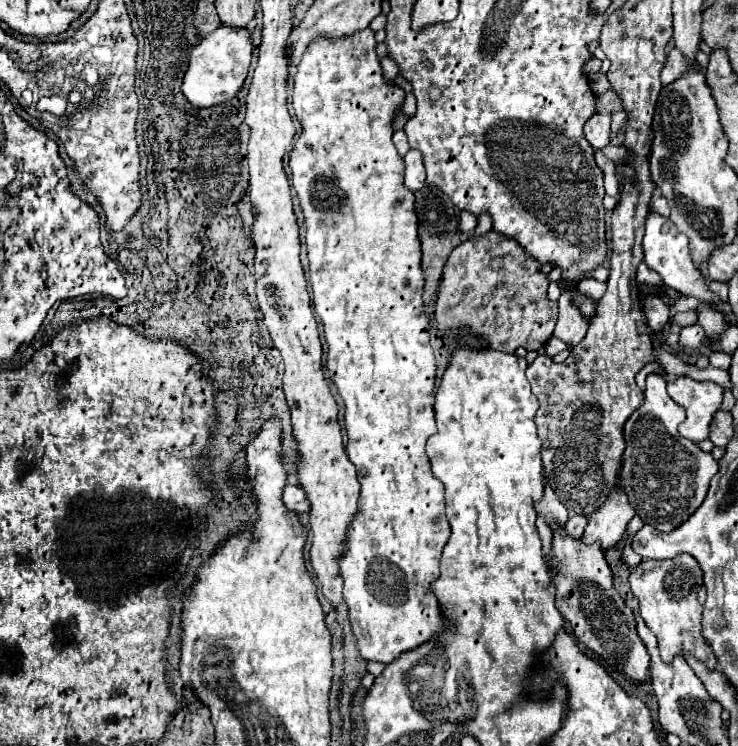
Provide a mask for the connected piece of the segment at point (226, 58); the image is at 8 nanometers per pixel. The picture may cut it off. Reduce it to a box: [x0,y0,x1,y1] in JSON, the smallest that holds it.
[182,25,252,107]

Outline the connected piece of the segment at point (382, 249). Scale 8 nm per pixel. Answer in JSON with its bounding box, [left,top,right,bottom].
[290,27,450,663]

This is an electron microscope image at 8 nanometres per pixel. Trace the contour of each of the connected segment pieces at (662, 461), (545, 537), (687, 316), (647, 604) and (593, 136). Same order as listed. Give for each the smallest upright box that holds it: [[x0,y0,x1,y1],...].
[[620,373,718,533],[536,515,552,556],[672,313,697,327],[630,553,718,667],[584,113,610,167]]

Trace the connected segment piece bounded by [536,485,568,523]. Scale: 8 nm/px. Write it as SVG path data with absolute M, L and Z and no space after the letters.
M550 485L544 487L544 495L540 501L536 501L536 511L542 513L546 519L556 519L560 523L568 521L568 509L564 507L564 503L556 497L556 493L552 491Z

